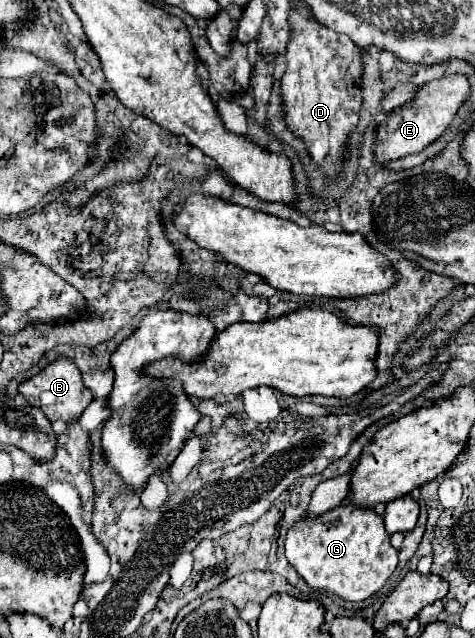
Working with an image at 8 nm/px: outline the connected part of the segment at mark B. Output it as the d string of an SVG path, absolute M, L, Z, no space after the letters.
M57 356L51 364L47 364L39 374L27 378L25 382L19 384L19 392L25 396L25 400L31 406L37 406L45 412L45 416L53 422L53 420L63 420L63 422L71 422L71 420L79 420L79 416L83 414L83 410L91 404L93 394L91 390L85 388L81 374L77 370L77 366L67 358L67 356Z

